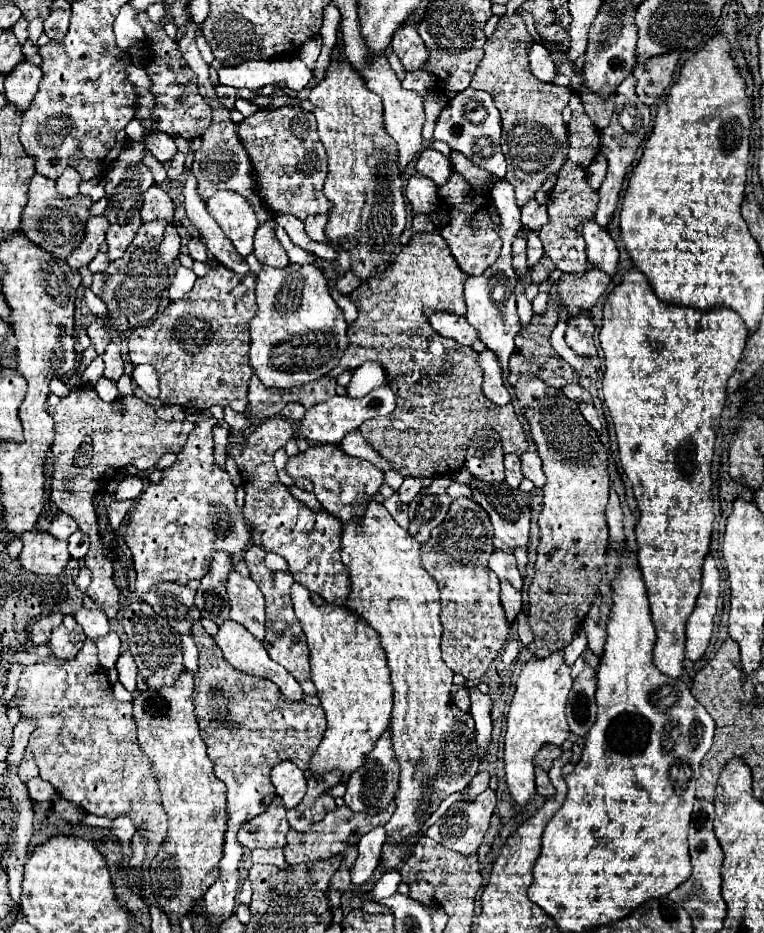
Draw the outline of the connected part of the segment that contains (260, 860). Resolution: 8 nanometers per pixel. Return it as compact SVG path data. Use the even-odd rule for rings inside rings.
M271 848L271 850L253 850L251 860L257 864L271 864L277 868L287 868L283 862L283 850L281 848Z

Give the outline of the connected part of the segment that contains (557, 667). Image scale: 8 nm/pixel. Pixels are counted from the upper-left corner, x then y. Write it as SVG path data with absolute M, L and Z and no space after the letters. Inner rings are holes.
M553 652L547 658L531 658L519 678L515 698L507 714L505 730L505 772L511 798L517 804L527 804L535 796L535 776L533 776L533 756L545 742L563 744L569 738L569 726L565 720L567 694L573 686L571 670L563 660L563 652Z

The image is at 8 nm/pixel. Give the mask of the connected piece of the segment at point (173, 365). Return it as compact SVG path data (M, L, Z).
M217 266L209 270L203 278L197 278L193 290L181 298L171 302L163 314L145 328L133 330L129 338L129 358L133 364L151 364L161 382L159 400L163 404L177 404L183 408L211 408L213 404L229 406L235 412L243 412L247 408L247 386L253 376L249 368L249 320L257 312L255 304L255 276L249 274L235 274L225 266Z

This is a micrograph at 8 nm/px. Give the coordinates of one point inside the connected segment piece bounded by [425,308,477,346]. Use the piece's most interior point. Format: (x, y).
(448, 325)

